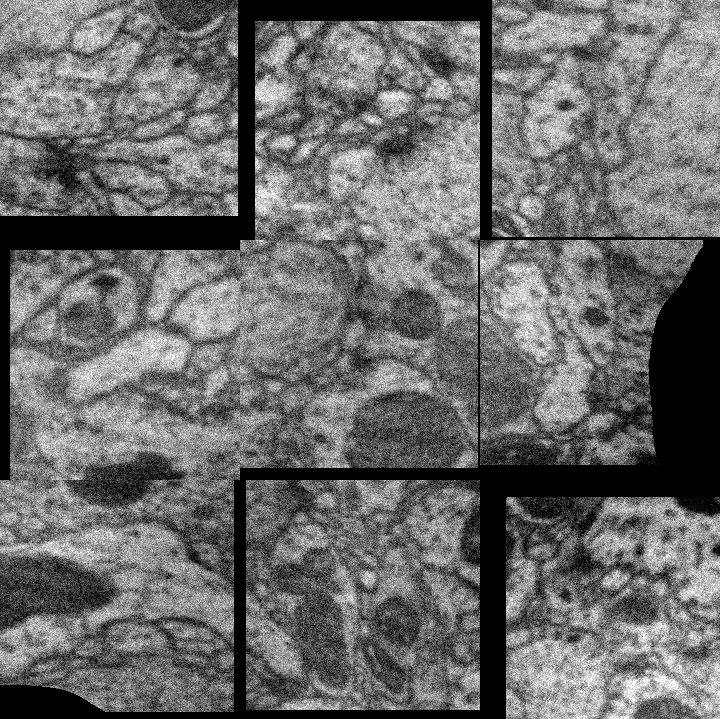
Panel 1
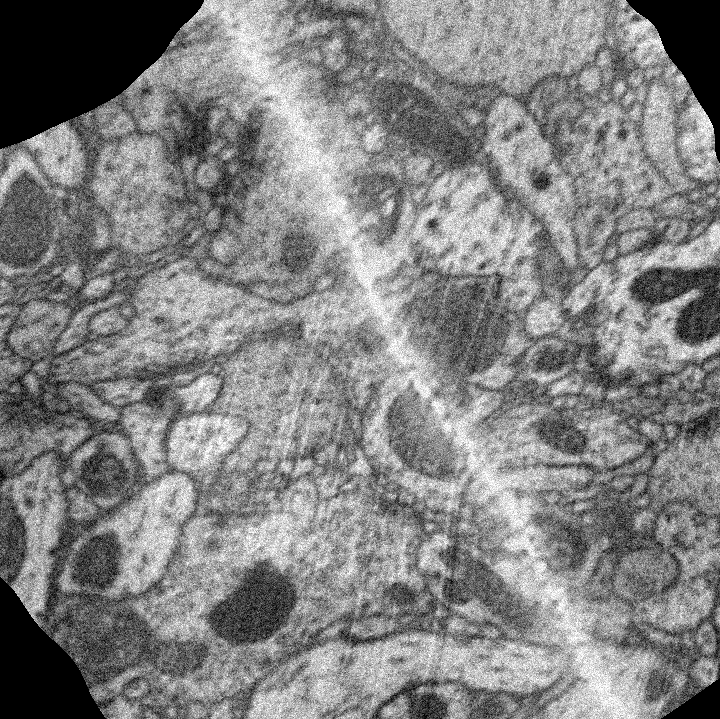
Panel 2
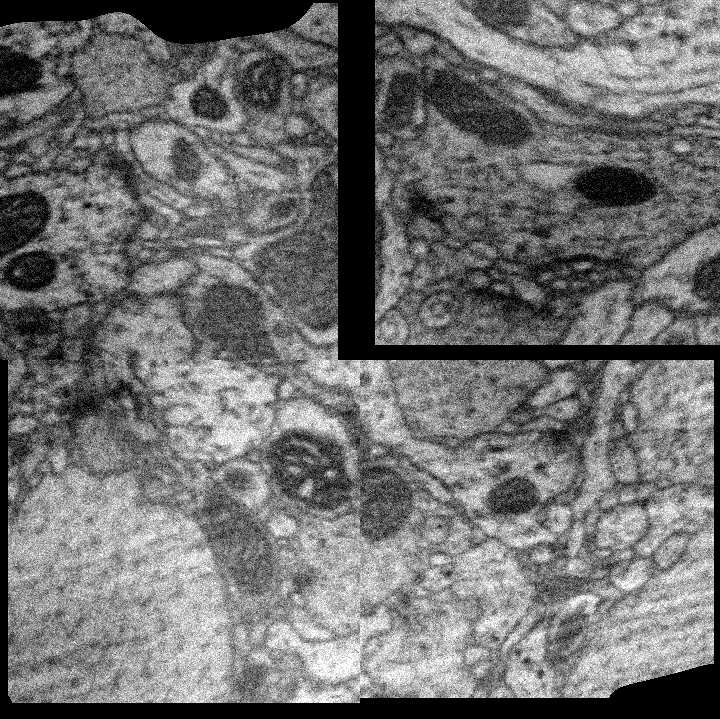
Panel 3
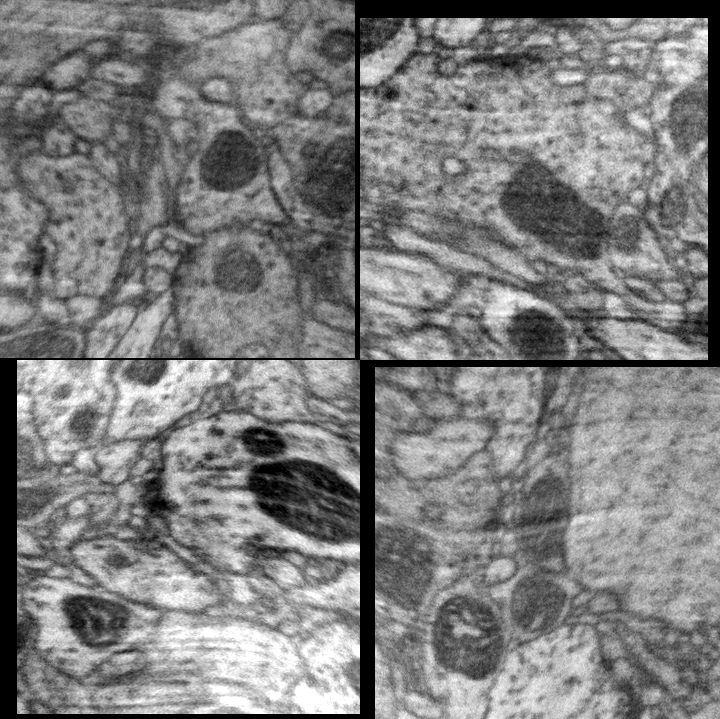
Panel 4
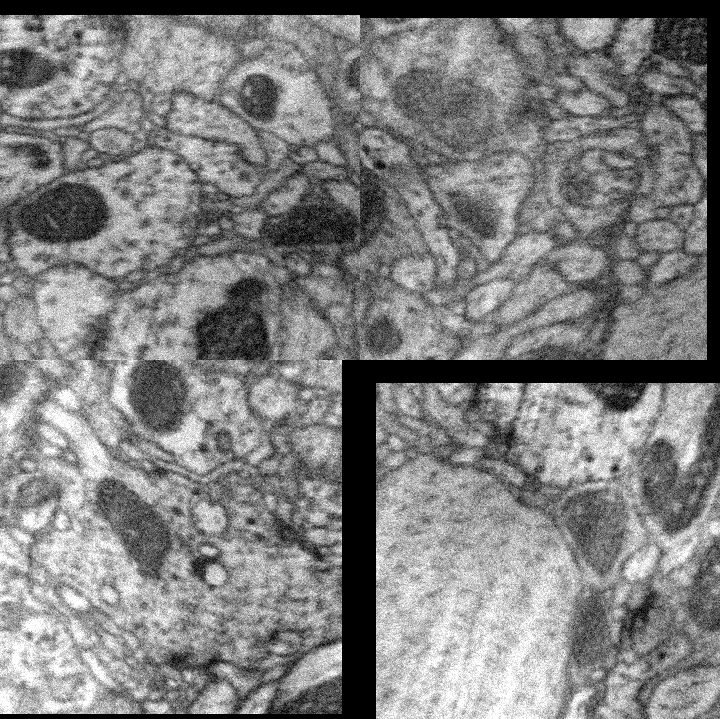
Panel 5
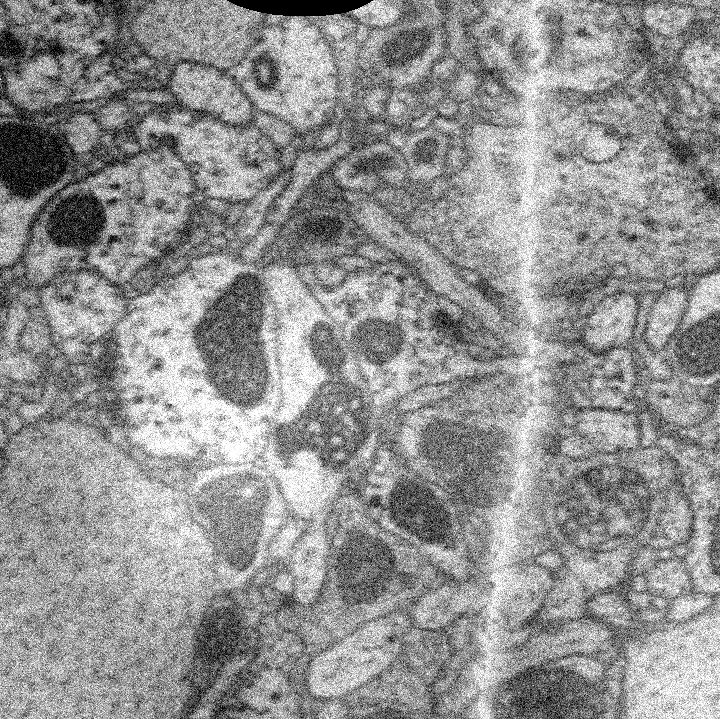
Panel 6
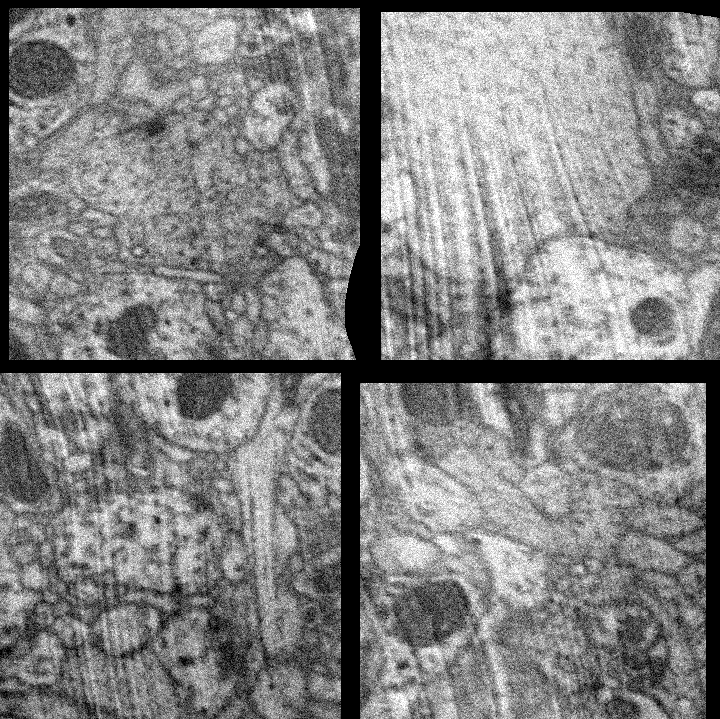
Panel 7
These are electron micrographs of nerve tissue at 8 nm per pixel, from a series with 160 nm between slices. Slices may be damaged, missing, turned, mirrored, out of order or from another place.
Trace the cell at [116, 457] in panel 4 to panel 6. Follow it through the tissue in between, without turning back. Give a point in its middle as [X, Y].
[255, 214]

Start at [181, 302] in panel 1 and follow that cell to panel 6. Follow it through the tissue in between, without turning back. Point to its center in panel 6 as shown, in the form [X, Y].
[612, 325]

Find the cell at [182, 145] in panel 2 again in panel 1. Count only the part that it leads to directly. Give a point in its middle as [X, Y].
[461, 51]

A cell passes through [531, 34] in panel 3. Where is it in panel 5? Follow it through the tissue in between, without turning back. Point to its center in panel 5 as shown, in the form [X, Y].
[161, 396]

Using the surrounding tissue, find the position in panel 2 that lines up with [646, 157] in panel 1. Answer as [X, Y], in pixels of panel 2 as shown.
[437, 10]

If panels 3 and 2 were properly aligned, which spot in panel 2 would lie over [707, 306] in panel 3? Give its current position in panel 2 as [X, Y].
[94, 511]

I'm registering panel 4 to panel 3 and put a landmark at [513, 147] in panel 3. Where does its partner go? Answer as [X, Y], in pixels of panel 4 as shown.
[531, 183]

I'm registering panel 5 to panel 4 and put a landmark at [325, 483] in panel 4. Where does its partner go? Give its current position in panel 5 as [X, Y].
[41, 229]

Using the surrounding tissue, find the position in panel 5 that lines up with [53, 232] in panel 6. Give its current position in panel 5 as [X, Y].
[48, 224]

